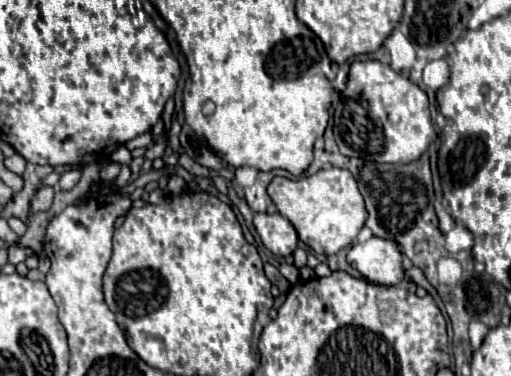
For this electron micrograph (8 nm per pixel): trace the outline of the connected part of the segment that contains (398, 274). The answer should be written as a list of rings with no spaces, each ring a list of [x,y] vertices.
[[[376,236],[362,244],[354,244],[348,252],[348,264],[366,280],[382,286],[396,286],[404,276],[404,268],[400,264],[400,246]]]

